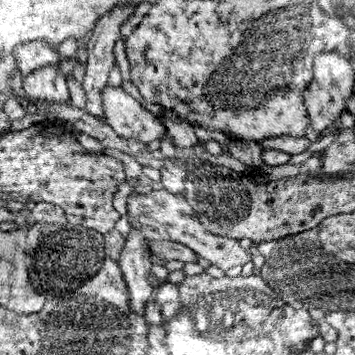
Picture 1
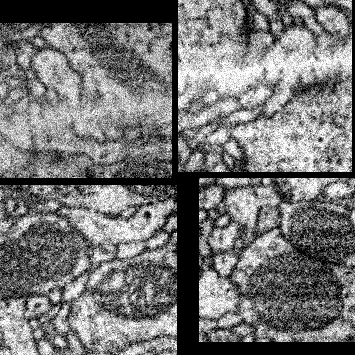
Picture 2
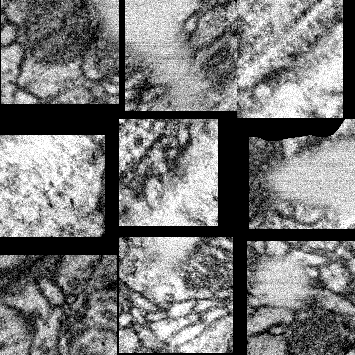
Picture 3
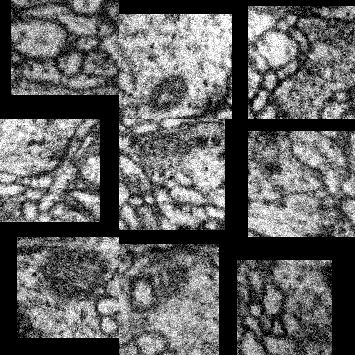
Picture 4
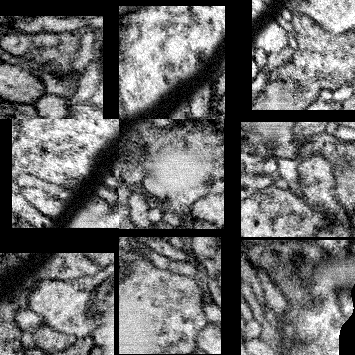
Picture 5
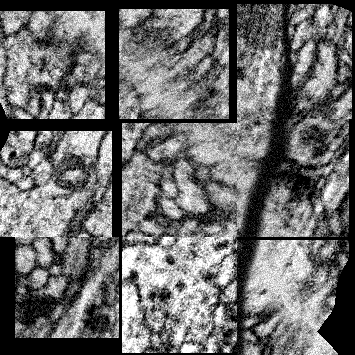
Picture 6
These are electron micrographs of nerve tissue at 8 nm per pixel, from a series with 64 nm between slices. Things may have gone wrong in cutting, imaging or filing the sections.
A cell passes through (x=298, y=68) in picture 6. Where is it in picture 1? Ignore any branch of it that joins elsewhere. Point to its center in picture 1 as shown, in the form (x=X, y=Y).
(x=51, y=84)

